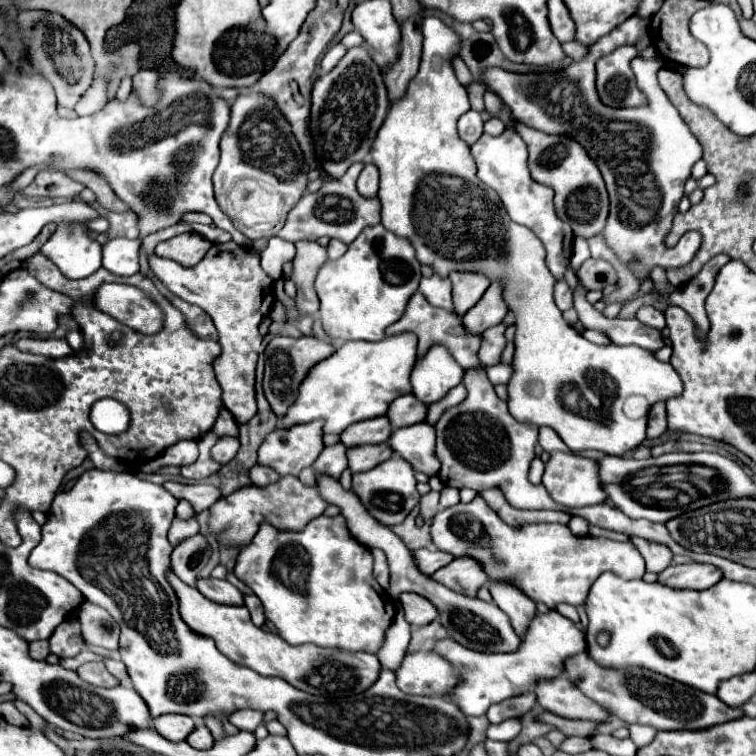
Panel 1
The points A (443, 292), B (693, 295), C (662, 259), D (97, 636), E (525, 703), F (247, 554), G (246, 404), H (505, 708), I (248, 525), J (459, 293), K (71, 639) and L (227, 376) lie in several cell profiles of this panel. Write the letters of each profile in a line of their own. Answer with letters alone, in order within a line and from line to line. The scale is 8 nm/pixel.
A
B
C
D
E H
F
G L
I
J
K

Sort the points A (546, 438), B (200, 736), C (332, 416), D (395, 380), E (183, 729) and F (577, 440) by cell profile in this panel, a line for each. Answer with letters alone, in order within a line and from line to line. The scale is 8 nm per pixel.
A
B
C D
E
F

